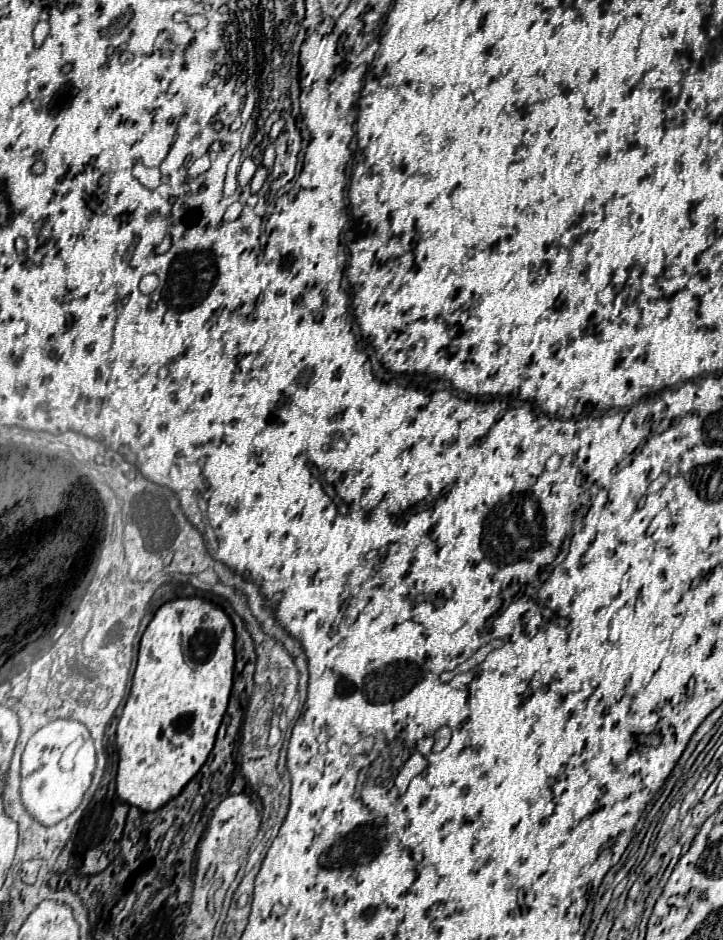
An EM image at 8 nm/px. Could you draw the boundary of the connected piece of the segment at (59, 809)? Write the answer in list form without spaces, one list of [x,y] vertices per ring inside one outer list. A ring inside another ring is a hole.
[[[54,719],[42,729],[38,729],[24,753],[22,753],[22,785],[20,785],[20,795],[22,803],[28,809],[28,813],[40,821],[42,825],[54,825],[62,819],[66,819],[82,801],[82,795],[90,787],[92,773],[96,767],[96,753],[94,753],[94,741],[90,737],[90,731],[80,723],[80,721],[70,721],[70,719]]]

